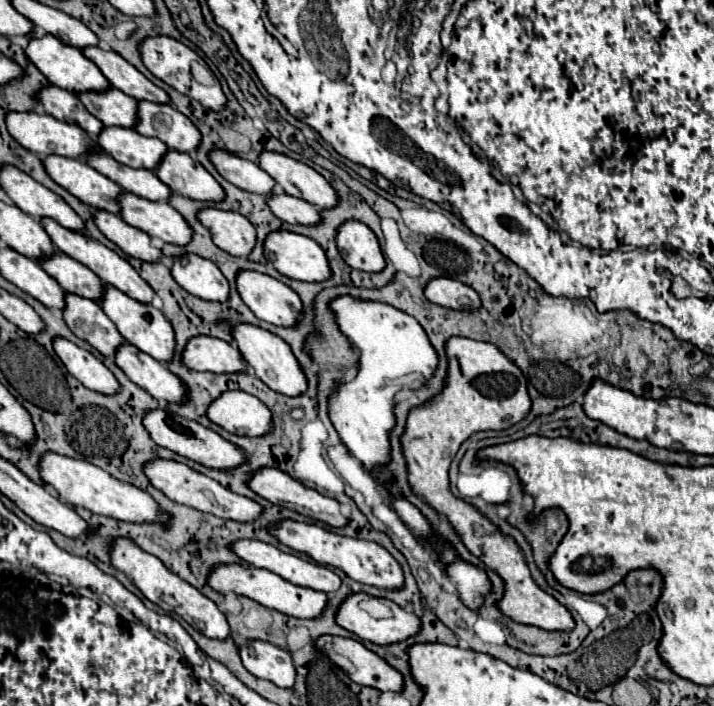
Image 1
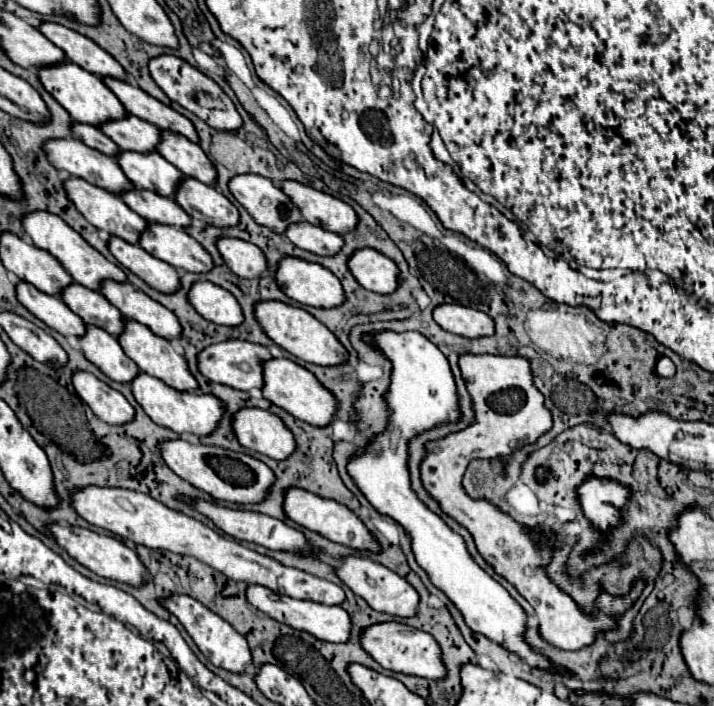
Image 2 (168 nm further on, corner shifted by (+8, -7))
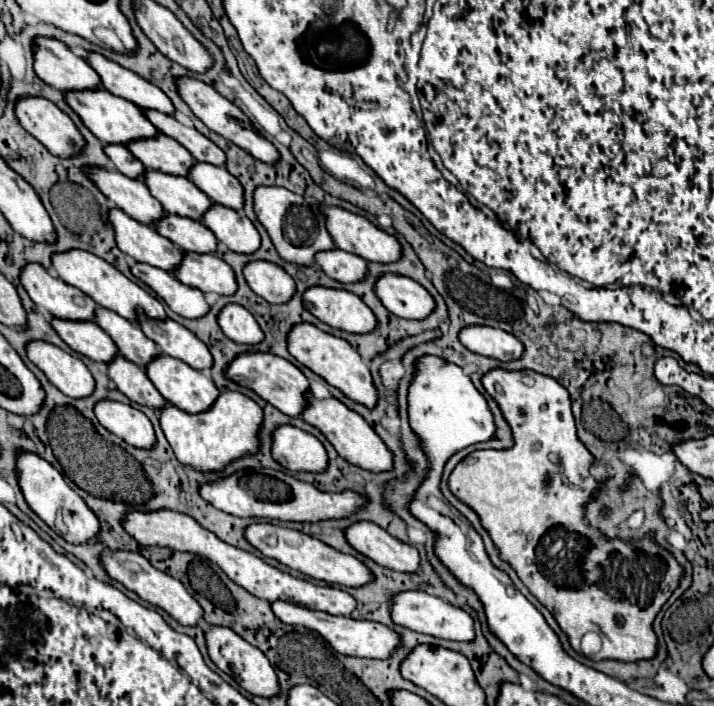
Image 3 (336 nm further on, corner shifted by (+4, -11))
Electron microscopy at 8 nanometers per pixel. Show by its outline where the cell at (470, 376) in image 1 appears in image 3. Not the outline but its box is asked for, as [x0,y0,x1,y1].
[449,368,683,662]

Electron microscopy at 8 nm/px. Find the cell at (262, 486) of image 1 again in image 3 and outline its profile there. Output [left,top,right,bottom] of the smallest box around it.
[345,520,419,572]

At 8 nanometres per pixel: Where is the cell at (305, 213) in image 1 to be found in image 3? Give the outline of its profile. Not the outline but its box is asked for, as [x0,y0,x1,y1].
[315,248,367,284]

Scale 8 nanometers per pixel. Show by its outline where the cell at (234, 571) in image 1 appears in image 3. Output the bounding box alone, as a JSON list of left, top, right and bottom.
[271,600,399,658]

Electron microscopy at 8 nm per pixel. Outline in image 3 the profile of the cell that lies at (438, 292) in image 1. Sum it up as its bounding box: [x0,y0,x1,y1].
[459,326,523,360]

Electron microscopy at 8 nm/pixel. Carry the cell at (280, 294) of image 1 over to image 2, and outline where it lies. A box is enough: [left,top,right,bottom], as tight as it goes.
[255,302,349,366]

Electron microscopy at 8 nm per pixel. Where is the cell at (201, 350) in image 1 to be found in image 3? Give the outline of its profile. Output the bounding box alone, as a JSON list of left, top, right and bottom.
[225,352,309,416]

